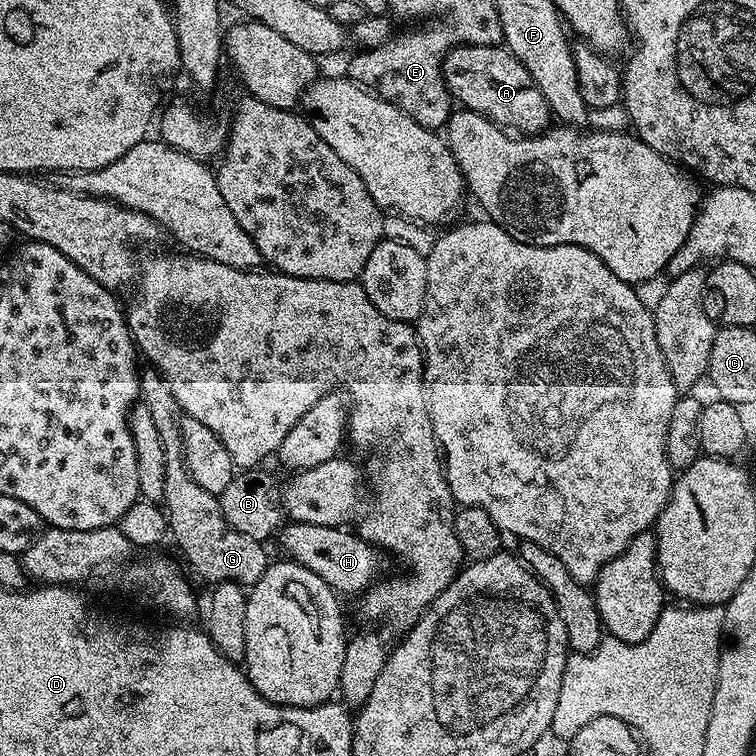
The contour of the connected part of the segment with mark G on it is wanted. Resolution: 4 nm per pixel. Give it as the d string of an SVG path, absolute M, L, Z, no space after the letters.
M144 370L140 373L140 400L148 407L154 423L158 426L158 434L162 434L162 446L166 454L166 490L162 507L168 513L168 530L170 533L171 543L176 543L180 547L182 555L188 559L193 570L197 572L204 580L209 580L209 585L215 586L224 582L234 582L241 586L251 586L256 584L262 574L266 574L270 563L270 557L264 553L265 545L254 538L246 538L246 534L238 534L222 518L222 510L217 493L210 490L202 490L184 465L184 451L182 450L182 438L180 437L180 421L182 413L178 402L174 398L174 390L170 390L170 382L162 378L160 373L155 370Z

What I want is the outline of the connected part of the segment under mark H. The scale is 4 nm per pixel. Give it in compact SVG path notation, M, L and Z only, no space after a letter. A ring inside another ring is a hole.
M288 522L281 527L278 541L284 547L285 557L291 558L306 570L314 570L314 574L318 574L318 578L322 578L322 582L329 584L336 593L356 598L377 583L381 575L381 553L375 544L363 540L355 531L348 530L344 526L331 528Z

